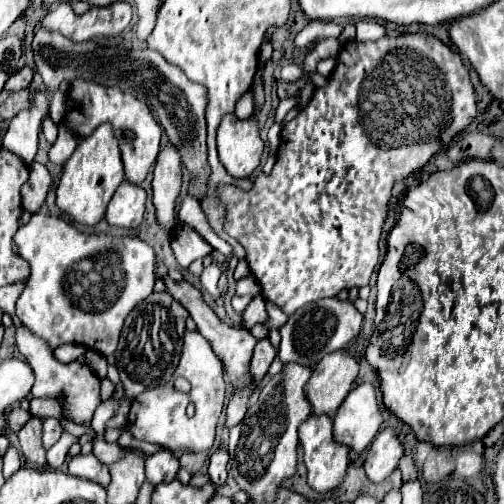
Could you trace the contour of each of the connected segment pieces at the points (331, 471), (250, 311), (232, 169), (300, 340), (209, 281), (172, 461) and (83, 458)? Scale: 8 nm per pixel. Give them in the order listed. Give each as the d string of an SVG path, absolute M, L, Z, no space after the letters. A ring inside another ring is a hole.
M310 416L306 422L300 424L300 444L304 450L304 464L308 468L308 484L316 492L330 492L338 488L346 476L346 468L350 464L348 460L348 448L342 444L336 444L332 438L332 420L328 416Z
M256 296L248 306L246 310L242 312L242 328L250 330L252 324L264 324L268 320L268 312L264 308L264 298L262 296Z
M234 114L224 116L218 126L218 154L226 170L236 178L248 178L260 164L264 142L254 118L240 120Z
M324 298L318 302L312 302L312 306L304 306L296 310L288 318L288 322L280 328L280 350L278 358L282 364L296 362L302 366L314 368L326 354L342 350L348 342L352 342L362 328L362 314L354 308L350 302L340 302L338 298Z
M212 262L210 266L206 266L204 272L202 272L202 288L206 292L210 292L212 298L220 296L220 290L218 290L218 278L220 276L222 276L222 270L220 270L220 266L216 262Z
M160 450L152 456L146 456L146 478L152 484L162 484L162 482L172 482L176 478L180 464L176 462L176 456L168 450Z
M88 452L88 454L78 454L78 456L74 456L74 458L70 460L70 474L80 476L80 478L86 478L86 480L92 480L92 482L98 482L98 484L102 484L104 488L106 488L108 482L110 482L108 466L102 464L100 460L96 460L92 452Z

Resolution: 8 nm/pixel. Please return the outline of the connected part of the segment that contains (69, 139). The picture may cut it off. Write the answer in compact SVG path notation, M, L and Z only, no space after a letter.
M58 124L58 138L56 138L56 142L52 144L52 148L50 148L50 152L48 152L50 162L62 166L62 164L72 156L76 144L78 144L78 142L76 142L76 138L72 136L72 132L68 132L68 128L66 128L64 124Z

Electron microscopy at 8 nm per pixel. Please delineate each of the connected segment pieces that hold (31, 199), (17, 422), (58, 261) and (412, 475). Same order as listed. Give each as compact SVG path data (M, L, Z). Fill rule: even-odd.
M38 162L30 164L30 178L22 186L22 206L30 212L36 212L44 204L50 184L52 184L52 178L50 178L46 166L42 166Z
M12 408L12 410L8 412L8 424L10 424L12 432L18 432L18 430L24 426L24 422L28 422L28 418L30 418L30 414L28 414L26 410L22 410L22 408Z
M34 214L30 222L16 232L14 240L20 248L20 256L32 268L30 280L16 302L16 316L22 320L22 324L30 328L36 336L44 338L52 350L58 348L60 344L72 342L110 358L118 346L118 338L126 316L138 302L142 302L152 294L156 282L154 248L136 236L126 238L112 238L110 234L86 236L80 234L74 226L70 226L62 218L44 214Z
M402 456L398 468L402 472L402 480L404 482L410 482L410 480L416 480L418 478L418 470L416 470L416 466L414 466L414 462L412 462L410 456Z

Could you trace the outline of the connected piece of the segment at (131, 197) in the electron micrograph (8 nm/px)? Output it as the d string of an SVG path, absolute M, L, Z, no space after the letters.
M124 180L108 204L106 210L108 224L116 228L138 228L144 218L144 202L146 202L144 188Z

